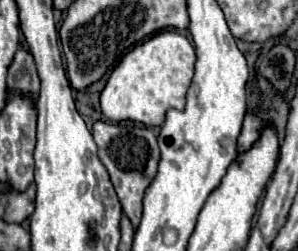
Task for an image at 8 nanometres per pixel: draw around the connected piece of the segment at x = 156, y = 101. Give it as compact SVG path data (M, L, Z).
M162 31L128 51L112 71L102 95L100 107L110 121L136 121L148 127L162 125L170 107L184 109L186 91L194 77L196 53L192 43L176 31Z

